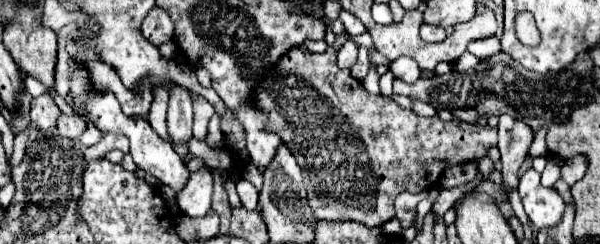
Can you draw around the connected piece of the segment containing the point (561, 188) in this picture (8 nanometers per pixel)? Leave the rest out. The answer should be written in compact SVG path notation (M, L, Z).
M560 178L560 180L558 180L558 182L556 182L552 188L554 188L554 190L556 190L556 192L562 196L562 198L564 198L564 202L566 202L566 204L570 204L572 208L576 206L576 204L574 204L574 198L572 198L572 194L570 194L570 186L568 186L568 184L566 184L562 178Z

